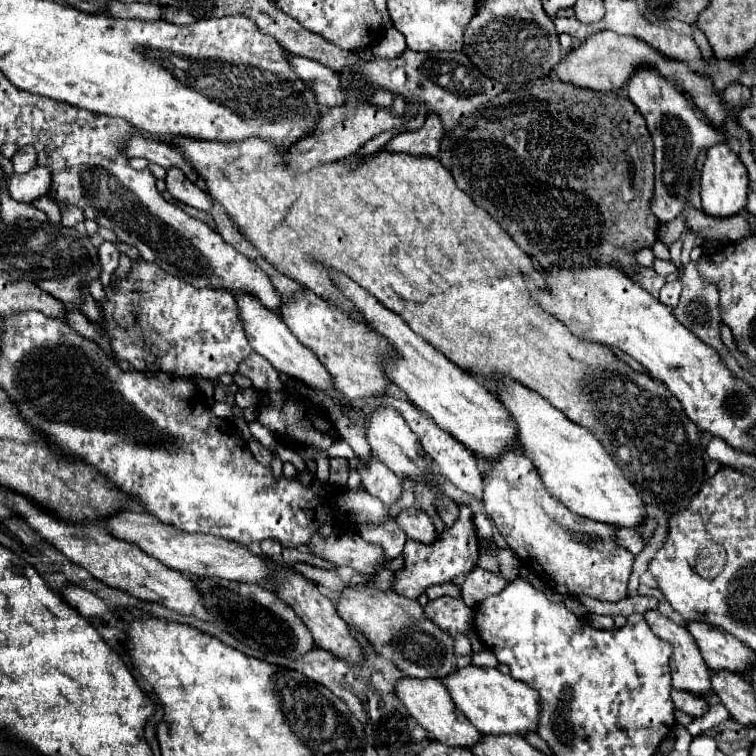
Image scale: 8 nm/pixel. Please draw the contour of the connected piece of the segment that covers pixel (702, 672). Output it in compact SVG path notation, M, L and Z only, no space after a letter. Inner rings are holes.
M647 610L643 616L653 634L673 646L673 654L669 658L673 688L707 696L711 692L711 670L703 662L693 636L683 626L663 616L659 610Z

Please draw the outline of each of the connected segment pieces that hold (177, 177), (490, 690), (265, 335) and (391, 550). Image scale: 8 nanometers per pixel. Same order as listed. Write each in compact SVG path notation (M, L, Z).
M179 168L167 170L165 184L167 184L167 192L169 192L175 200L179 200L179 202L183 202L183 204L187 204L187 206L193 206L193 208L197 208L197 210L211 212L211 208L213 208L211 198L209 198L195 182L191 182Z
M465 666L455 668L443 678L443 684L453 700L453 704L465 714L465 718L481 734L527 734L537 728L539 718L539 694L525 682L513 680L501 674L497 668Z
M231 292L231 294L235 298L235 302L237 302L239 318L243 320L243 330L247 334L247 340L249 340L251 348L257 354L261 354L263 358L267 358L277 372L283 372L283 374L287 374L291 378L297 378L297 380L309 384L311 388L323 390L329 396L341 400L339 394L335 394L333 384L331 384L331 376L327 374L327 370L323 368L323 364L319 362L319 358L315 358L315 354L311 350L307 350L299 340L295 340L295 336L291 334L291 330L287 330L285 322L279 318L279 314L275 314L269 308L265 308L259 302L259 298L255 298L251 294L245 294L245 292Z
M393 520L381 522L379 526L375 526L375 522L363 522L363 526L359 526L359 536L367 542L383 546L387 560L395 560L403 552L403 546L407 542L405 532Z

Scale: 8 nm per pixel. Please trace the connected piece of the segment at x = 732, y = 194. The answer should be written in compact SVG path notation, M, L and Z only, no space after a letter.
M713 146L707 150L707 160L701 170L701 204L703 212L713 218L729 218L735 214L741 214L747 206L747 194L749 194L749 176L745 164L739 160L737 152L733 152L729 146Z

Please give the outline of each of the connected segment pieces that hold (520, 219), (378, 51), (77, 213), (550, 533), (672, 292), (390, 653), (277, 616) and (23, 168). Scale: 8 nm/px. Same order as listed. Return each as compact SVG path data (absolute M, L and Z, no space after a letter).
M549 78L545 84L537 82L531 88L517 90L517 92L505 92L499 98L495 98L489 104L489 112L479 116L471 128L469 120L463 120L461 126L455 130L455 134L445 134L441 142L441 164L453 174L457 186L471 196L471 200L487 210L503 228L505 232L515 240L515 244L529 254L535 262L539 262L541 268L563 268L563 266L591 266L591 264L611 264L617 262L625 268L637 266L633 252L641 248L653 246L657 240L657 228L659 222L653 218L649 210L649 200L653 196L653 142L645 124L643 114L635 108L635 104L629 102L629 98L619 98L615 94L603 94L603 92L591 92L587 88L577 88L571 84L563 84L559 80Z
M391 28L391 30L383 32L383 34L375 40L375 44L371 46L371 52L373 52L375 58L395 58L395 56L399 56L405 48L407 48L405 38L403 38L395 28Z
M61 208L61 214L63 214L63 226L77 226L79 222L85 220L83 212L77 208Z
M505 450L499 458L485 462L489 466L483 478L485 512L529 570L561 594L585 594L605 602L617 602L627 596L627 580L635 556L615 542L619 526L573 514L545 490L531 462L515 450Z
M679 280L667 282L667 284L661 288L659 302L663 302L663 304L669 306L669 308L673 308L673 306L679 302L679 294L681 294L681 282L679 282Z
M357 584L339 592L335 608L349 628L359 630L367 638L379 658L391 660L395 666L399 666L399 670L403 670L403 674L415 678L443 678L449 670L455 668L451 638L423 616L423 608L417 600L405 596L401 598L391 590L385 592L371 584Z
M193 578L193 582L199 586L203 606L213 620L223 624L223 628L245 646L263 654L281 654L287 658L299 658L315 646L301 618L271 590L263 586L247 586L247 582L223 582L223 578Z
M23 146L21 150L15 152L15 156L11 158L11 162L13 162L13 170L19 172L19 174L23 174L23 172L27 172L27 170L31 170L31 168L37 166L37 154L35 154L33 146Z

